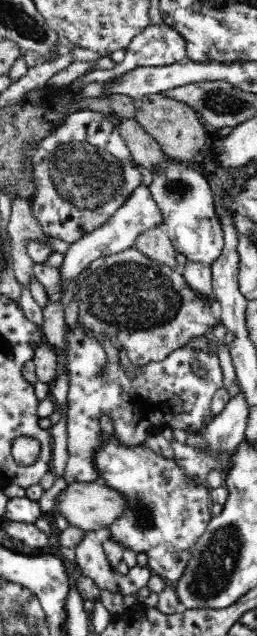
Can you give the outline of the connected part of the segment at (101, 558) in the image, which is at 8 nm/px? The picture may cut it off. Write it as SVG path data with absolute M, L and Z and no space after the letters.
M106 529L99 531L88 530L80 544L76 546L75 558L84 576L90 576L100 589L110 592L121 592L117 572L106 558L102 544L108 539L109 532Z

